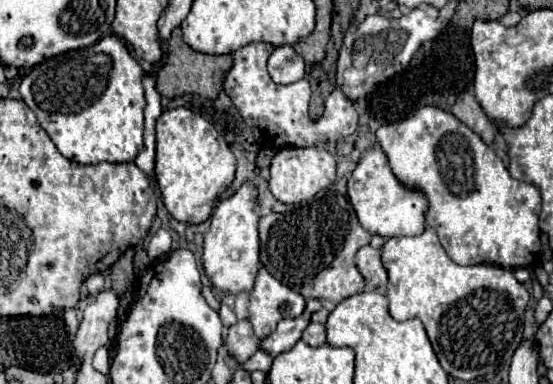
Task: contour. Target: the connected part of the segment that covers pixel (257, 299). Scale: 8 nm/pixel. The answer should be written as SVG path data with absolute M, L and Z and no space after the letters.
M260 266L248 306L248 320L252 322L258 338L272 334L280 320L298 318L304 308L306 300L302 298L302 294L290 290L288 286L278 282L264 266Z

